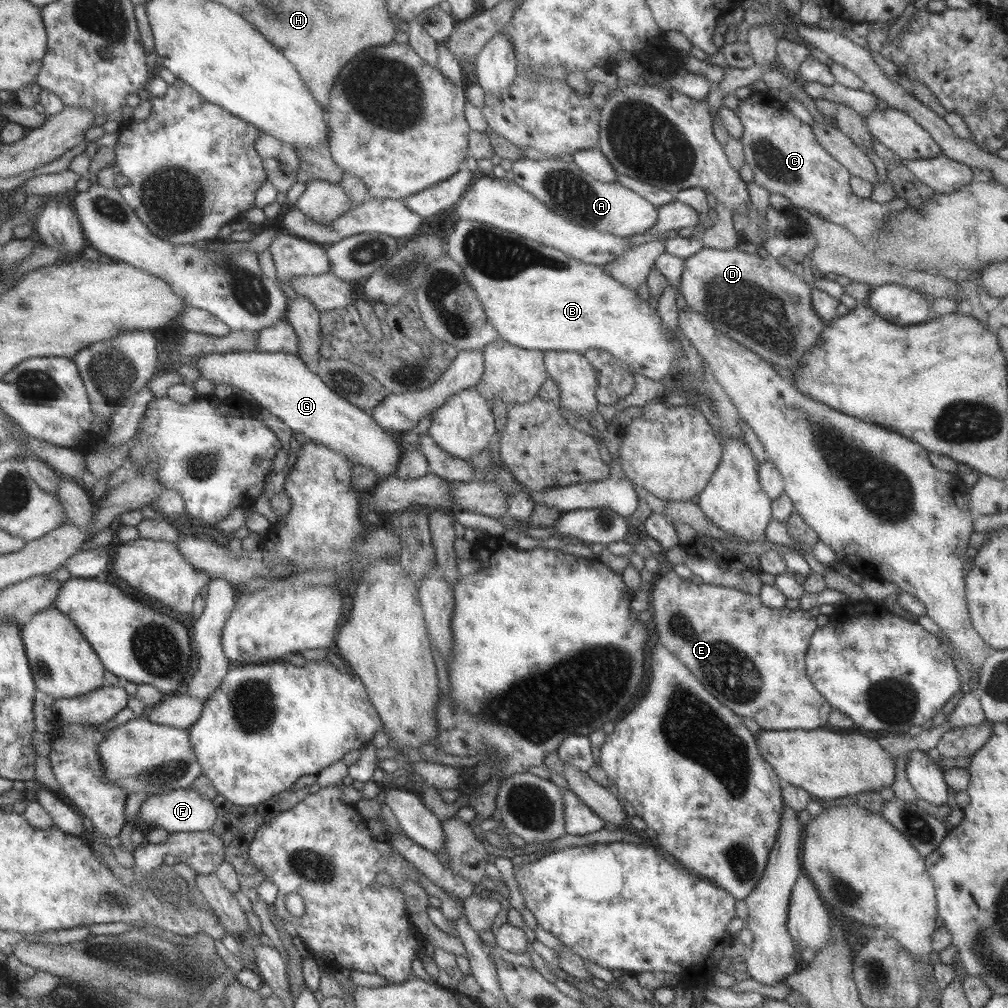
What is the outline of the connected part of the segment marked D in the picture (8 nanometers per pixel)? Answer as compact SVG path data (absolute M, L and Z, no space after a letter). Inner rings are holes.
M741 246L727 251L702 247L699 252L684 259L680 279L678 292L691 311L701 315L715 330L783 369L797 370L800 358L814 345L826 325L811 307L809 286L783 269L777 259L769 256L759 258L751 248Z

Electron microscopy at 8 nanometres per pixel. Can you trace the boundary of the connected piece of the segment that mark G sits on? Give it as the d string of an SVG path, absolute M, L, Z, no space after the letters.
M285 351L212 352L199 355L186 364L194 366L199 371L199 375L212 382L214 386L226 384L247 392L261 408L274 414L289 426L293 434L301 433L311 441L348 456L353 465L366 466L379 479L394 475L402 456L397 436L385 434L371 418L369 411L361 410L341 398L313 372L307 370L297 355Z

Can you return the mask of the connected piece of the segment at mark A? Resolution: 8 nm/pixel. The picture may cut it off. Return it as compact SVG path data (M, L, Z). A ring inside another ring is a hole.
M545 156L537 160L519 157L512 161L511 172L517 186L542 202L551 212L583 228L629 238L643 234L657 218L657 207L642 196L616 181L601 182L585 174L573 161L566 162L557 156Z

